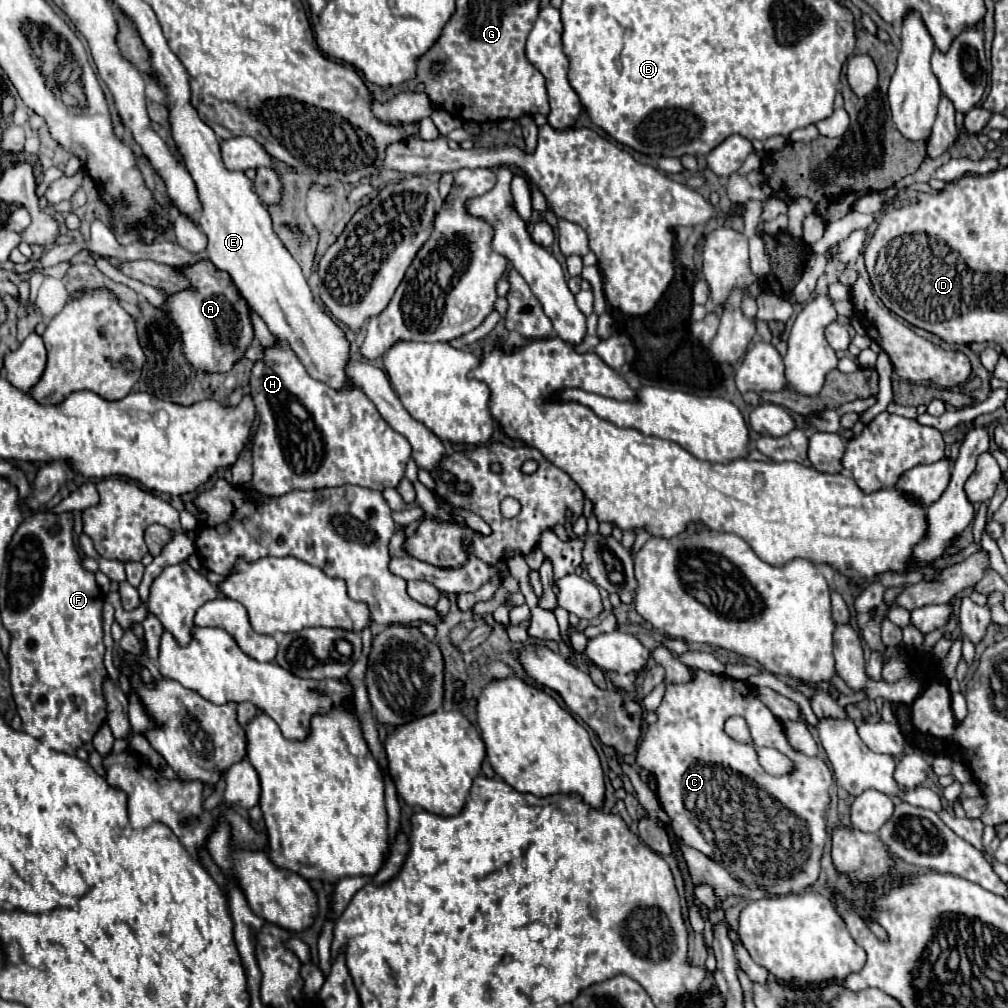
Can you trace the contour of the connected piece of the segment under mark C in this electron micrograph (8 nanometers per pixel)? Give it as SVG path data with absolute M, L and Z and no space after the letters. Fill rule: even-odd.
M696 671L696 679L686 683L686 685L668 685L666 687L666 693L664 693L664 699L660 703L660 707L656 709L658 713L658 721L654 725L648 727L646 735L642 737L640 745L638 745L638 753L636 753L636 763L650 771L652 775L656 775L656 783L658 783L658 801L662 803L662 809L668 813L668 817L672 819L672 829L674 829L674 835L678 839L682 839L682 843L686 843L688 847L694 847L698 851L702 851L704 855L708 855L710 859L714 859L716 863L722 863L722 867L726 867L726 871L730 871L730 875L734 879L738 879L742 885L750 887L750 889L762 889L766 895L788 895L790 891L804 891L806 887L812 887L818 879L818 873L820 873L820 857L822 857L822 849L824 849L824 843L826 843L826 823L824 823L824 811L826 807L830 805L830 787L834 783L832 779L832 773L830 769L826 767L826 763L820 759L820 757L806 757L804 753L798 753L794 751L784 733L782 733L782 725L780 721L770 713L770 709L758 699L756 695L756 689L746 683L746 681L736 681L736 679L730 679L726 675L712 675L712 673L706 673L706 671ZM730 715L742 715L750 727L750 733L752 733L752 745L742 745L734 739L730 739L726 733L724 733L724 721L730 717ZM756 747L774 747L778 749L780 753L784 753L792 763L794 763L794 769L788 773L788 775L780 775L780 777L774 777L770 773L766 773L762 769L762 765L758 763L758 755L756 755Z

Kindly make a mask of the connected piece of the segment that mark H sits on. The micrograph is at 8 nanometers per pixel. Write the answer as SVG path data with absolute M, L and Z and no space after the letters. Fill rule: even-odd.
M274 339L274 345L262 347L262 353L262 361L252 367L250 375L250 395L260 413L260 425L252 447L252 483L262 499L282 497L290 491L314 491L340 485L360 485L372 491L384 491L400 483L406 471L406 461L410 459L410 443L380 417L378 409L362 389L332 389L314 379L284 339ZM292 403L300 403L308 413L292 413Z

